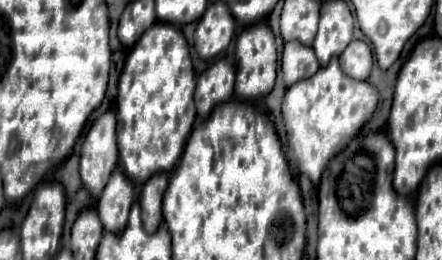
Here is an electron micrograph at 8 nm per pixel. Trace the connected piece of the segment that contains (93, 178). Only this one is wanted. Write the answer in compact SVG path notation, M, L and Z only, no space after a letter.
M106 110L90 126L80 150L80 176L92 196L100 196L116 164L116 114Z

